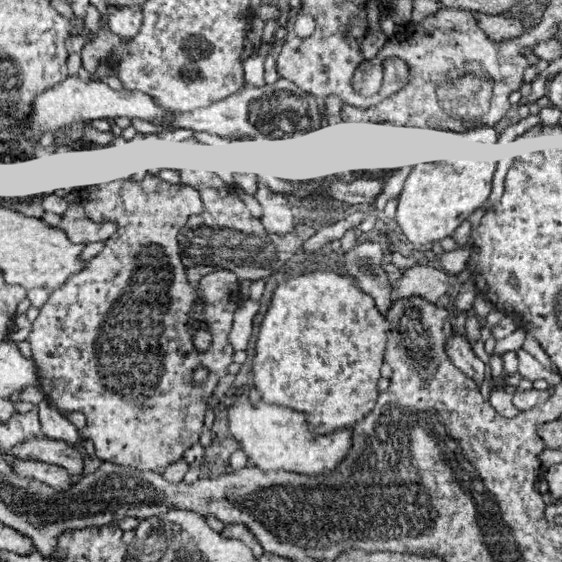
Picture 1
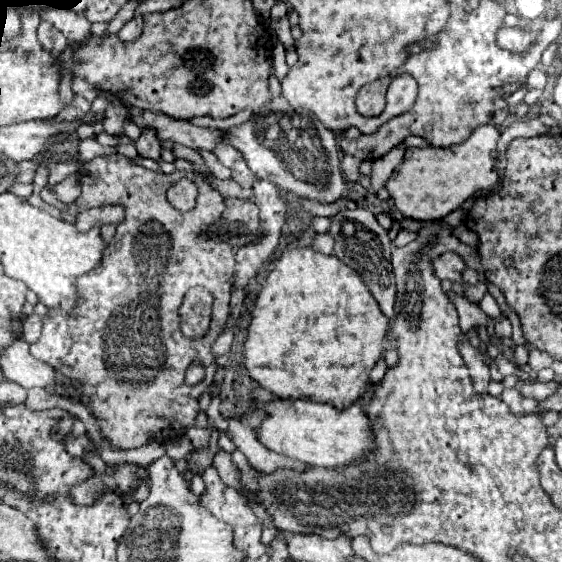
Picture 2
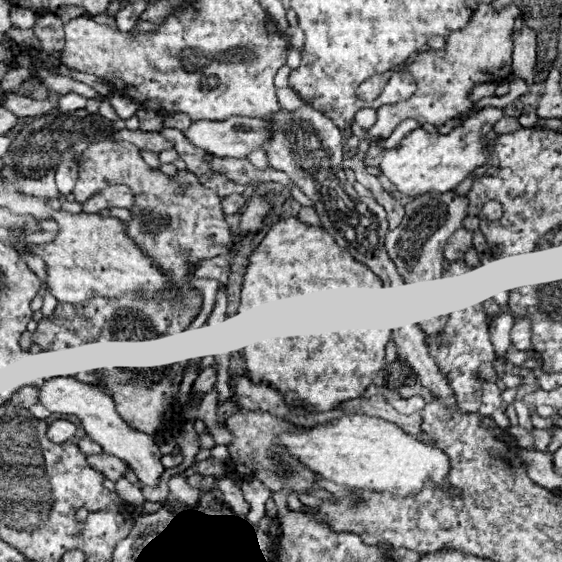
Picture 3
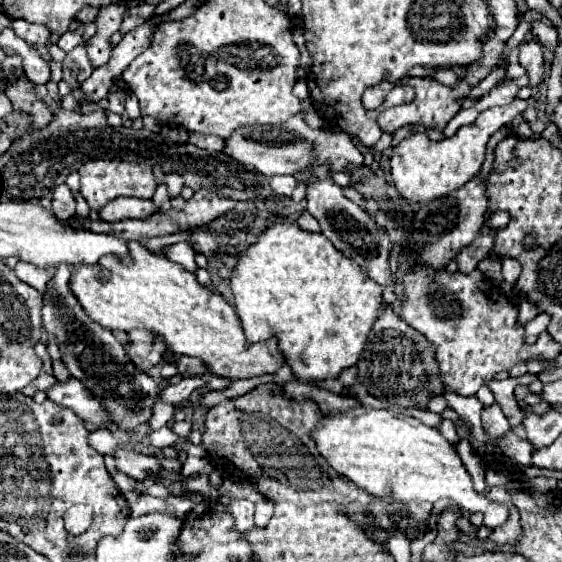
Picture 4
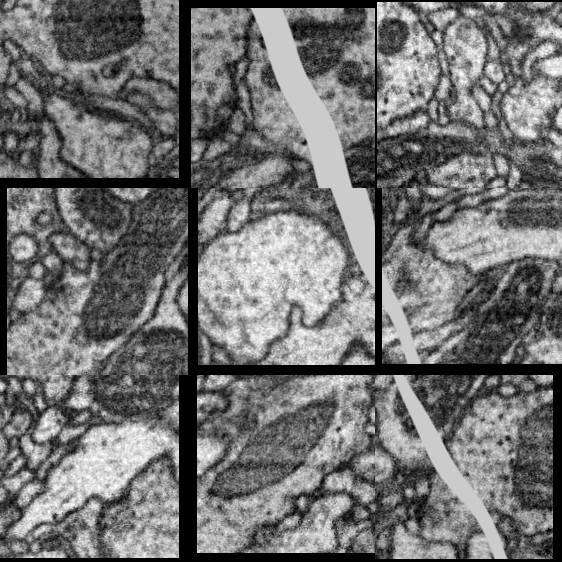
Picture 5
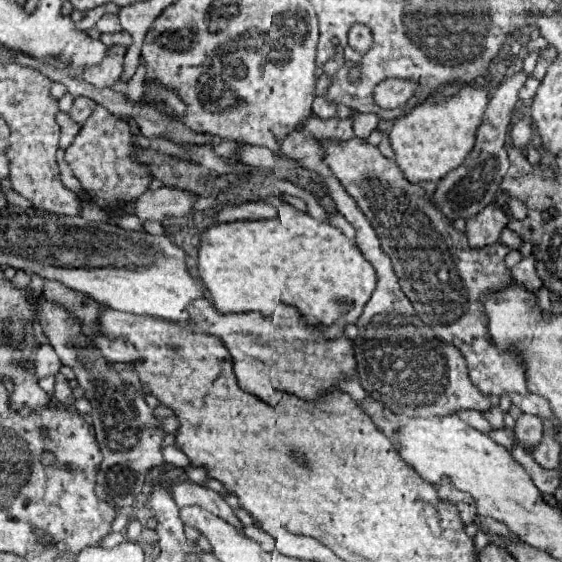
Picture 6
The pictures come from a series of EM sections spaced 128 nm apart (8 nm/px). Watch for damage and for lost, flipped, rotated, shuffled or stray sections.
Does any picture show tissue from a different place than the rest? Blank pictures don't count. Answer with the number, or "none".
none

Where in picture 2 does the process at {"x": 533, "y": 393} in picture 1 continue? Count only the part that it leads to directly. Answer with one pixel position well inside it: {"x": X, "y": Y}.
{"x": 541, "y": 392}

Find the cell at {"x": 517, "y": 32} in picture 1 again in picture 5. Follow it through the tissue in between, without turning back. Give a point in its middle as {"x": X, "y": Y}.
{"x": 0, "y": 61}

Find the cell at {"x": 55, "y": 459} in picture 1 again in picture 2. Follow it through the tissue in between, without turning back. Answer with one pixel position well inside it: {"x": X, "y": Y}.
{"x": 78, "y": 446}

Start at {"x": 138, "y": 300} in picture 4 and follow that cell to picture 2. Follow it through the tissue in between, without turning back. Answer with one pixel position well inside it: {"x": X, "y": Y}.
{"x": 47, "y": 254}

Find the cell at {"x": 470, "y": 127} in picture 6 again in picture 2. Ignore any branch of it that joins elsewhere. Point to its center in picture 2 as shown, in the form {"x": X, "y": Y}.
{"x": 431, "y": 182}

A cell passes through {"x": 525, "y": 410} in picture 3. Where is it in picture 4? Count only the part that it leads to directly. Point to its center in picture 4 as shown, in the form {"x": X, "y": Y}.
{"x": 541, "y": 430}

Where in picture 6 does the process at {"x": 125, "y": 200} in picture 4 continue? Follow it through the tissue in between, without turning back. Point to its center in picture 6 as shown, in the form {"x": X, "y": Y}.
{"x": 160, "y": 205}

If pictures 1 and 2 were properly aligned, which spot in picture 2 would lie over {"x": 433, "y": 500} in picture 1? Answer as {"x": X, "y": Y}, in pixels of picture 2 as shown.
{"x": 431, "y": 486}

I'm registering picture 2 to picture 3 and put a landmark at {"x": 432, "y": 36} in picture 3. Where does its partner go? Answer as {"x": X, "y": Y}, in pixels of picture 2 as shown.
{"x": 433, "y": 42}

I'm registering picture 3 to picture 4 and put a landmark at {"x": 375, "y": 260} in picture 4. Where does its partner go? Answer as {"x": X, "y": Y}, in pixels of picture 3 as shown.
{"x": 371, "y": 241}

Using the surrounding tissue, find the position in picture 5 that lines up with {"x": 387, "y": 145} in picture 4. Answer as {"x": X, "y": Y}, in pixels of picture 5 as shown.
{"x": 155, "y": 140}

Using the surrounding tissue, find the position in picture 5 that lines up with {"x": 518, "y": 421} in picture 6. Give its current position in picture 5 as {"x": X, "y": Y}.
{"x": 22, "y": 431}

